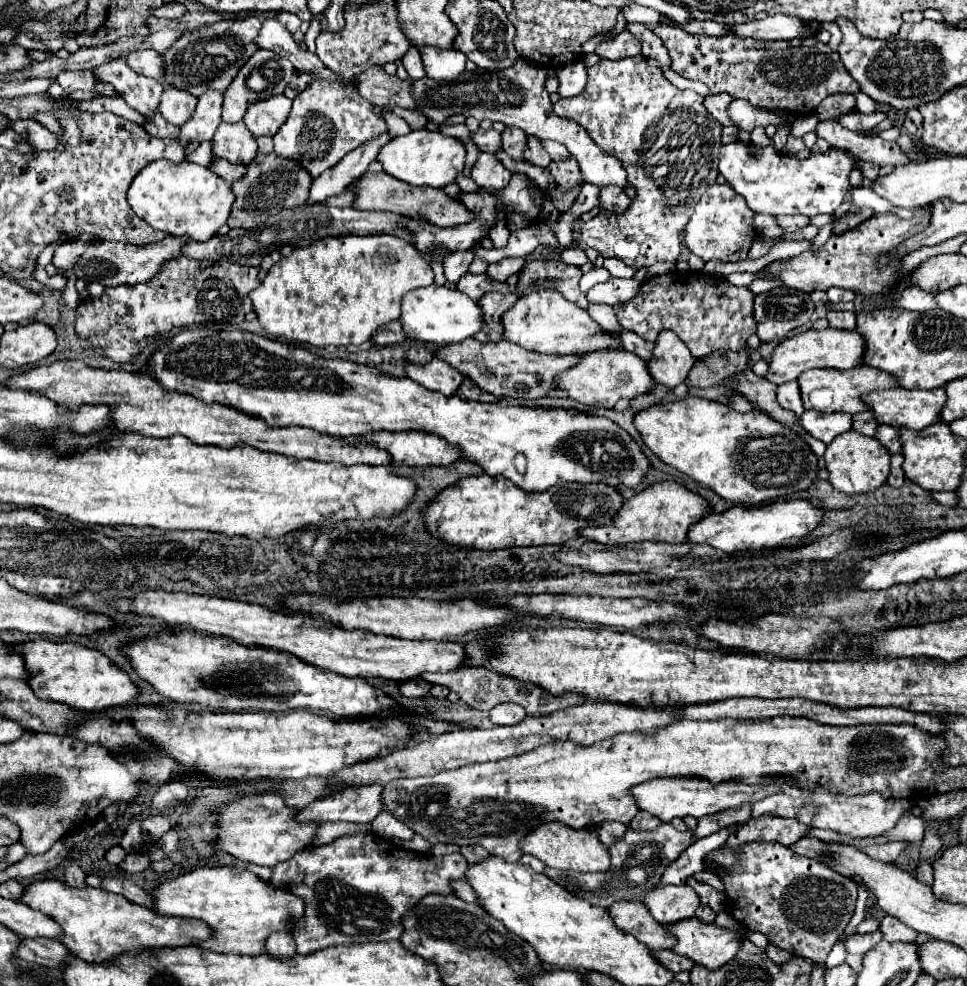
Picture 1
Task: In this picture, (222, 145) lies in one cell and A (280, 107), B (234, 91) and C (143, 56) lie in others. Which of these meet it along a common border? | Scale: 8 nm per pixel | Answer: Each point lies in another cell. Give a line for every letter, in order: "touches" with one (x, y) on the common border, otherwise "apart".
A: touches (248, 130)
B: touches (231, 122)
C: apart

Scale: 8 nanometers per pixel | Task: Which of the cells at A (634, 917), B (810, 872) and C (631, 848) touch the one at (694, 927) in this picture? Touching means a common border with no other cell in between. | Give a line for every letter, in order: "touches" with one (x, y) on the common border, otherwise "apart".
A: touches (674, 935)
B: touches (744, 926)
C: apart

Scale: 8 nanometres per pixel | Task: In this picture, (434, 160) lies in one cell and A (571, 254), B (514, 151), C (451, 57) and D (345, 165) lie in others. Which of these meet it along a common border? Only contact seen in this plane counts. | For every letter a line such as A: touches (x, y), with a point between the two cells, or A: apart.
A: apart
B: apart
C: apart
D: touches (382, 148)

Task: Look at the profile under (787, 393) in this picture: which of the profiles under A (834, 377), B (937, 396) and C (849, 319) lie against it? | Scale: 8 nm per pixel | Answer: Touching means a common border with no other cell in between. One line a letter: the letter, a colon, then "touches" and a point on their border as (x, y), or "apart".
A: touches (800, 394)
B: apart
C: apart

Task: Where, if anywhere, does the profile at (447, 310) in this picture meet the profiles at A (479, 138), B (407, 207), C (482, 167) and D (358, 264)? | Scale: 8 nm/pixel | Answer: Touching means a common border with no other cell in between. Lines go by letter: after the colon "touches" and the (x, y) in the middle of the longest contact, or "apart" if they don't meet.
A: apart
B: apart
C: apart
D: touches (407, 293)

